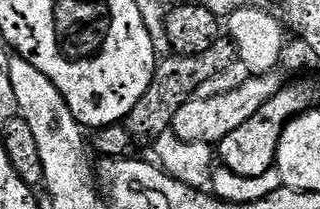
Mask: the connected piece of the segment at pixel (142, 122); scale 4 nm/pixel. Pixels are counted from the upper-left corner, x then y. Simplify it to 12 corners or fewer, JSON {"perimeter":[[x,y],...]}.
{"perimeter":[[224,37],[156,66],[125,126],[151,141],[202,85],[239,61]]}

